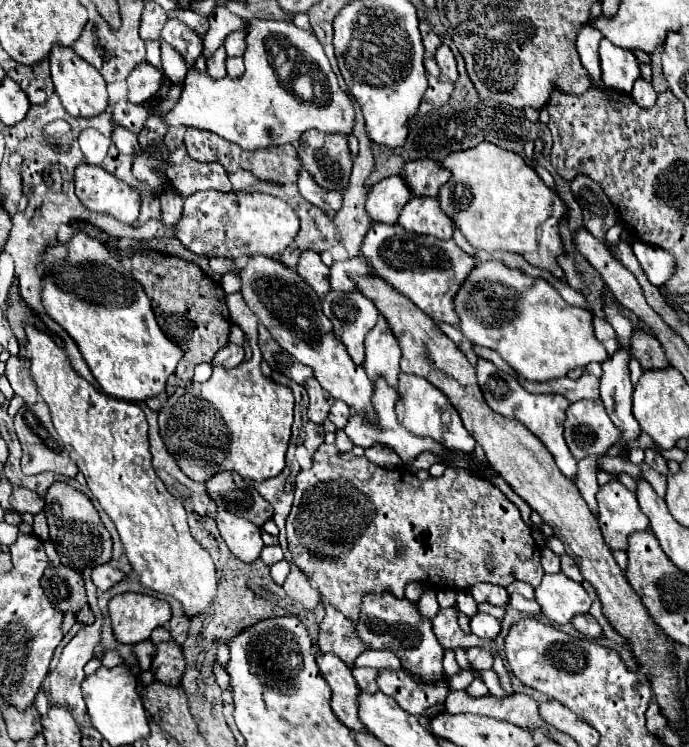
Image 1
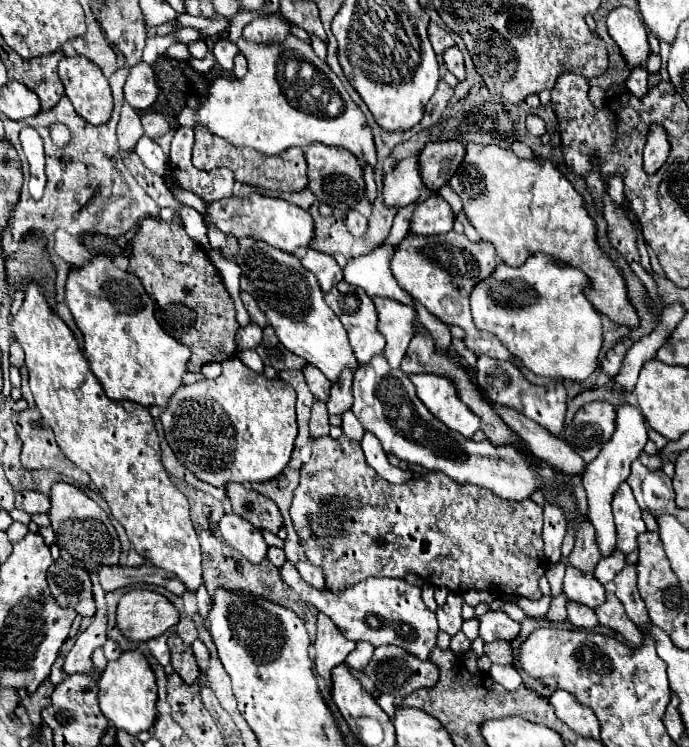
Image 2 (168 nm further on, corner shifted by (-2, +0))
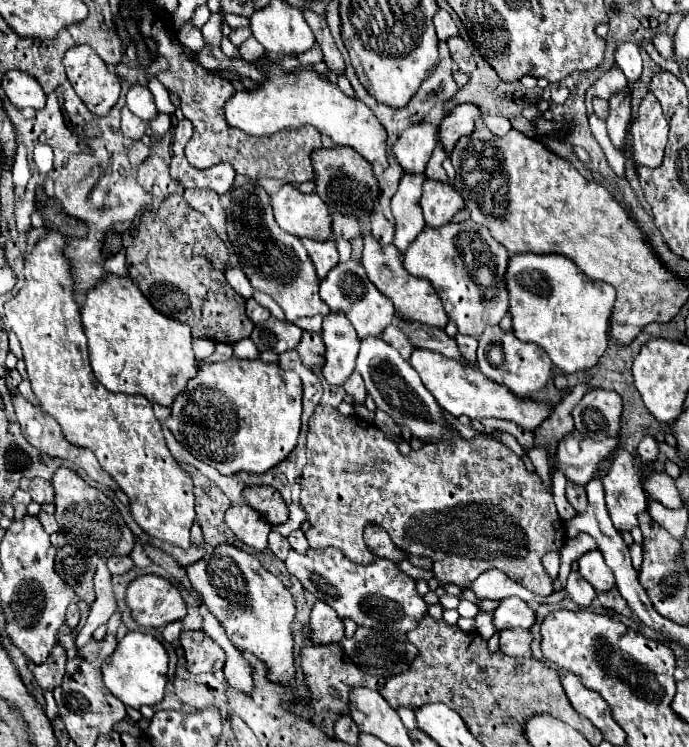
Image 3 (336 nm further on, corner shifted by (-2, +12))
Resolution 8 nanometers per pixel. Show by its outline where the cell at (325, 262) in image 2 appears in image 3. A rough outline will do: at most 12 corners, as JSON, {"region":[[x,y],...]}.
{"region":[[301,238],[319,280],[339,264],[333,240]]}

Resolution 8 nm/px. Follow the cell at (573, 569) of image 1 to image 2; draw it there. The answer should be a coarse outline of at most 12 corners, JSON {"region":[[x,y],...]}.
{"region":[[579,524],[567,564],[593,572],[601,558],[591,524]]}

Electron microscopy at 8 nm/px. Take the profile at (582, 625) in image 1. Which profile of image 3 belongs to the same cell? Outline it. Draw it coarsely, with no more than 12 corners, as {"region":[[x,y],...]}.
{"region":[[579,574],[567,578],[569,598],[581,606],[591,606],[593,586]]}

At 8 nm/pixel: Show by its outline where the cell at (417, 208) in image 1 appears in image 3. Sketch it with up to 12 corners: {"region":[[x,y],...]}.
{"region":[[425,180],[421,208],[425,224],[449,224],[463,210],[451,184]]}

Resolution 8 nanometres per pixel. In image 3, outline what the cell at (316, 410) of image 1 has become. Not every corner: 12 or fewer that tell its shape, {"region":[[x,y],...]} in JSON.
{"region":[[303,332],[297,354],[307,368],[323,366],[323,340]]}

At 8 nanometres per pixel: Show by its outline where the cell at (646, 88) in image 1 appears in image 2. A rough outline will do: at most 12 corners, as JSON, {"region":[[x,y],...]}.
{"region":[[635,68],[625,86],[633,96],[641,98],[649,90],[649,74]]}

